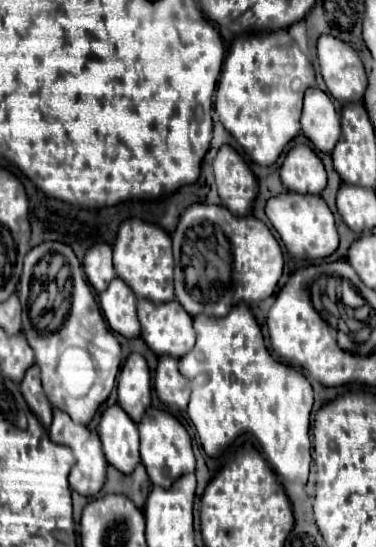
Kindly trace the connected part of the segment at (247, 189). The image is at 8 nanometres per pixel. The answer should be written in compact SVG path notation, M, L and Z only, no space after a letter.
M219 148L213 160L213 174L223 206L235 216L247 216L257 196L257 180L235 148Z

